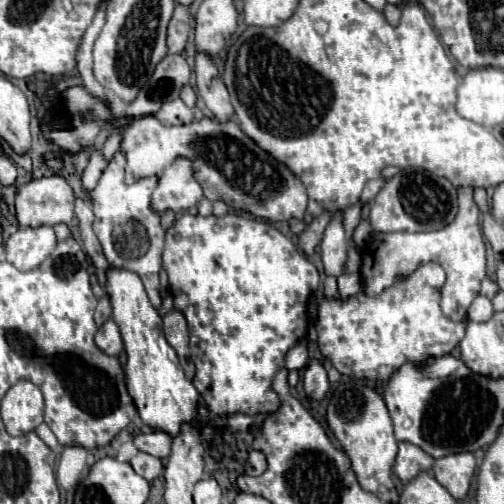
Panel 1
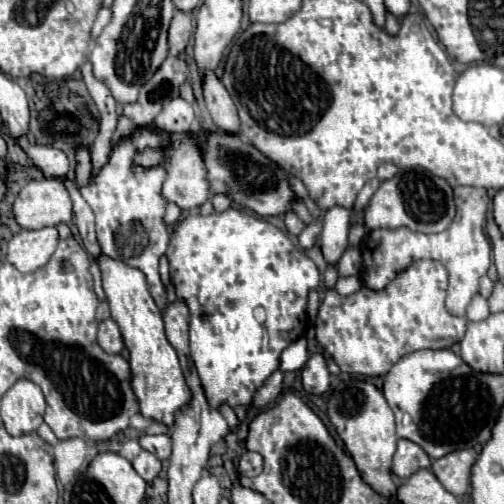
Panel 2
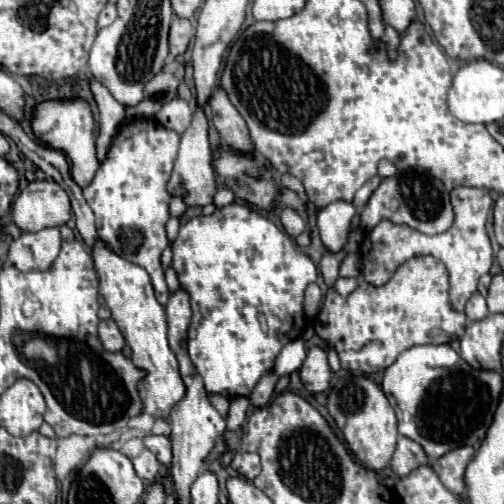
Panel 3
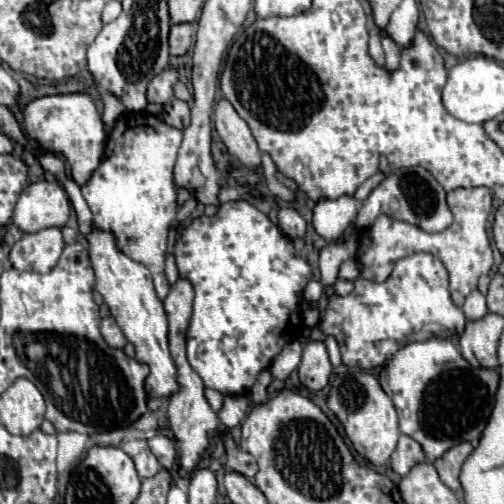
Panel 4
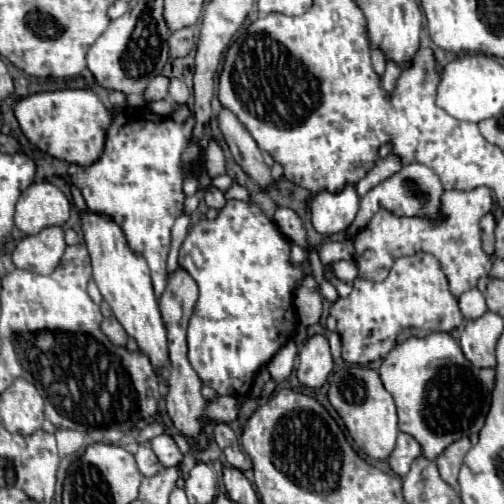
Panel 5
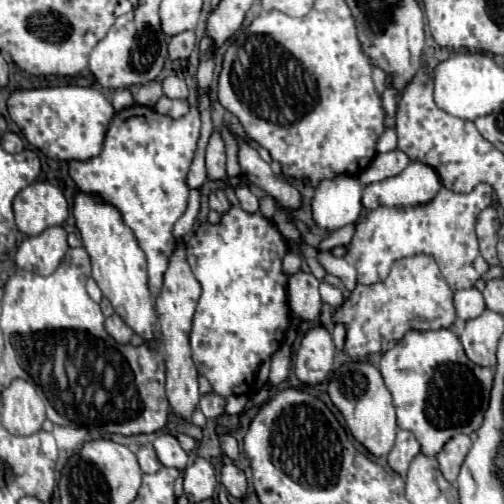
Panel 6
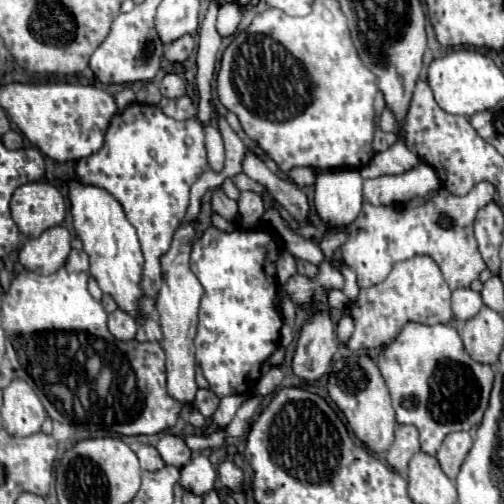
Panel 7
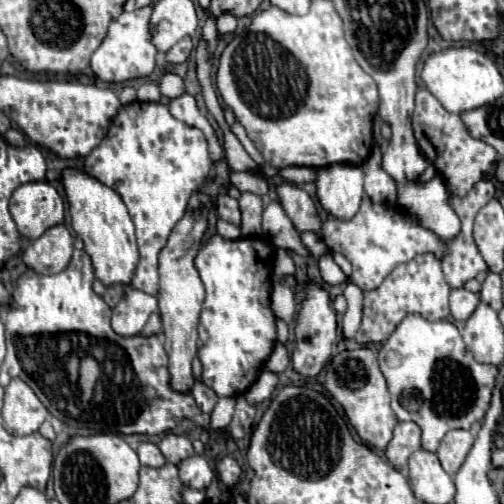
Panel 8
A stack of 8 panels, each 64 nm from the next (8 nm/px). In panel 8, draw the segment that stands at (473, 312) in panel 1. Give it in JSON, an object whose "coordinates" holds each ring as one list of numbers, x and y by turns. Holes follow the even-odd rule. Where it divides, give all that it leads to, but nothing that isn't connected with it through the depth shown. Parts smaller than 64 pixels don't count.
{"coordinates":[[466,288,452,290,452,294,450,294,450,312,456,322,468,320,468,316,472,316,472,312,476,310,476,304,480,304,478,294,474,294]]}

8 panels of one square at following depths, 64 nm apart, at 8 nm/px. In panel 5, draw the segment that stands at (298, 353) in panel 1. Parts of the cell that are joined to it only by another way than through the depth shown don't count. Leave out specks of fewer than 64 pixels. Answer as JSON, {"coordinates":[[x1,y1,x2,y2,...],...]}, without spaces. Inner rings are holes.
{"coordinates":[[288,342,284,348,280,348,280,352,268,362,268,372,272,380,284,382,294,368,296,356,298,356,298,346,294,342]]}

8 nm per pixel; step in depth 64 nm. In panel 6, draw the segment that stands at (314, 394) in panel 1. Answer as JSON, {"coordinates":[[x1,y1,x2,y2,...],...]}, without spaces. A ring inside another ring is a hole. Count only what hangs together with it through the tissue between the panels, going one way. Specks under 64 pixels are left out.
{"coordinates":[[312,328,304,338,302,346,296,352,294,372,304,384,316,386,326,380,334,364,334,342,332,334,324,328]]}

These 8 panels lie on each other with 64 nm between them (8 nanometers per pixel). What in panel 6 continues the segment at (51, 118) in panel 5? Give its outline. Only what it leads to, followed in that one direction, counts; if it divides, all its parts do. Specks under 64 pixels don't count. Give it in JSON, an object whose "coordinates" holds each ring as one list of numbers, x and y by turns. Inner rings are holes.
{"coordinates":[[56,86,40,90,16,90,8,98,10,118,18,124,24,138,54,160,90,160,98,156,104,144,114,108,96,88]]}

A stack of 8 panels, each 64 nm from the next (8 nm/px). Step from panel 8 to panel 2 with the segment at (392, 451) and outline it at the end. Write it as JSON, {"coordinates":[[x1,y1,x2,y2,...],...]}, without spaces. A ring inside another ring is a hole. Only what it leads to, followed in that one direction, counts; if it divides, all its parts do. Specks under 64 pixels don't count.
{"coordinates":[[398,440,398,450,392,462,392,472,400,476,402,480,406,480,408,476,412,476,412,472,418,472,420,468,430,468,428,454,410,440]]}

